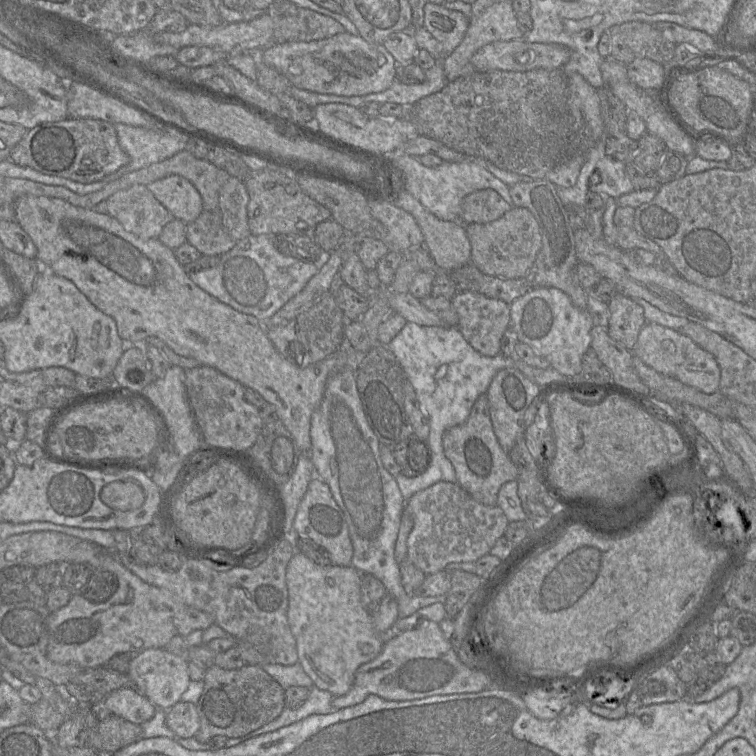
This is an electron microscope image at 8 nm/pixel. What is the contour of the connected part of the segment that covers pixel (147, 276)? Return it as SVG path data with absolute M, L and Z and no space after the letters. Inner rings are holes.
M19 197L15 202L15 221L34 242L36 259L42 267L72 281L95 307L112 317L122 340L142 344L149 336L158 337L178 355L194 358L201 365L212 367L245 388L255 390L267 403L275 406L279 420L291 433L301 453L310 455L311 417L322 402L328 378L343 368L357 369L367 354L360 353L350 345L345 335L344 343L338 351L307 368L297 368L278 353L262 322L220 302L194 284L177 260L174 250L158 238L143 240L126 231L108 213L97 213L54 197Z

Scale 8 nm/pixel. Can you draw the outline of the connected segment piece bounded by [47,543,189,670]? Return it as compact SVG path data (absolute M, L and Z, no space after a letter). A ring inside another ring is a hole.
M96 543L87 549L79 548L79 563L90 566L92 570L108 570L114 573L118 578L118 588L107 601L102 603L92 603L80 594L72 595L66 606L49 614L47 618L49 660L61 664L75 664L83 670L93 669L105 666L113 656L121 653L128 653L133 658L147 649L164 648L174 636L178 635L174 617L184 607L189 606L183 604L171 592L144 582L122 565L111 551Z

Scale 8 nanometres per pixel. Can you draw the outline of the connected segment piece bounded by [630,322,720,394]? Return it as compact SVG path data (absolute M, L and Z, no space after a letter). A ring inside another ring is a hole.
M646 322L634 348L630 351L647 366L661 374L673 377L683 384L706 394L712 394L719 390L720 368L714 356L698 346L691 338L676 330L653 322Z

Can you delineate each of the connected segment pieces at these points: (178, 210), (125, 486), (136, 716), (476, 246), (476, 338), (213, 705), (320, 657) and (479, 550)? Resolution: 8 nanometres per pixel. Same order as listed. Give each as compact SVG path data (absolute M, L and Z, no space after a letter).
M172 174L148 185L148 190L176 219L189 224L202 212L202 198L186 178Z
M117 480L106 484L102 488L100 498L107 506L113 509L130 511L143 505L145 494L142 485Z
M124 687L109 693L102 702L107 714L115 715L135 724L150 720L157 707L134 687Z
M513 206L500 218L484 224L465 224L472 262L483 273L502 279L525 278L542 247L540 227L534 215Z
M471 291L457 292L451 302L458 315L457 328L465 340L484 356L493 357L501 353L500 341L510 326L509 304Z
M210 665L204 673L203 692L196 704L200 728L197 741L208 743L215 736L243 737L275 720L285 708L285 691L260 665L225 670Z
M295 552L290 559L286 568L286 584L288 589L288 623L291 628L291 632L295 638L298 663L301 664L304 672L312 679L314 685L320 689L331 693L334 697L345 695L352 687L355 673L357 669L365 663L374 660L383 649L383 642L380 639L380 633L375 629L373 624L373 616L369 614L363 607L361 601L361 580L363 573L359 572L352 565L350 566L320 566L314 563L307 556L301 552Z
M444 481L416 492L405 503L405 510L410 511L414 520L407 538L407 558L426 575L444 570L449 563L475 563L490 553L509 523L497 505L483 505L458 483Z

